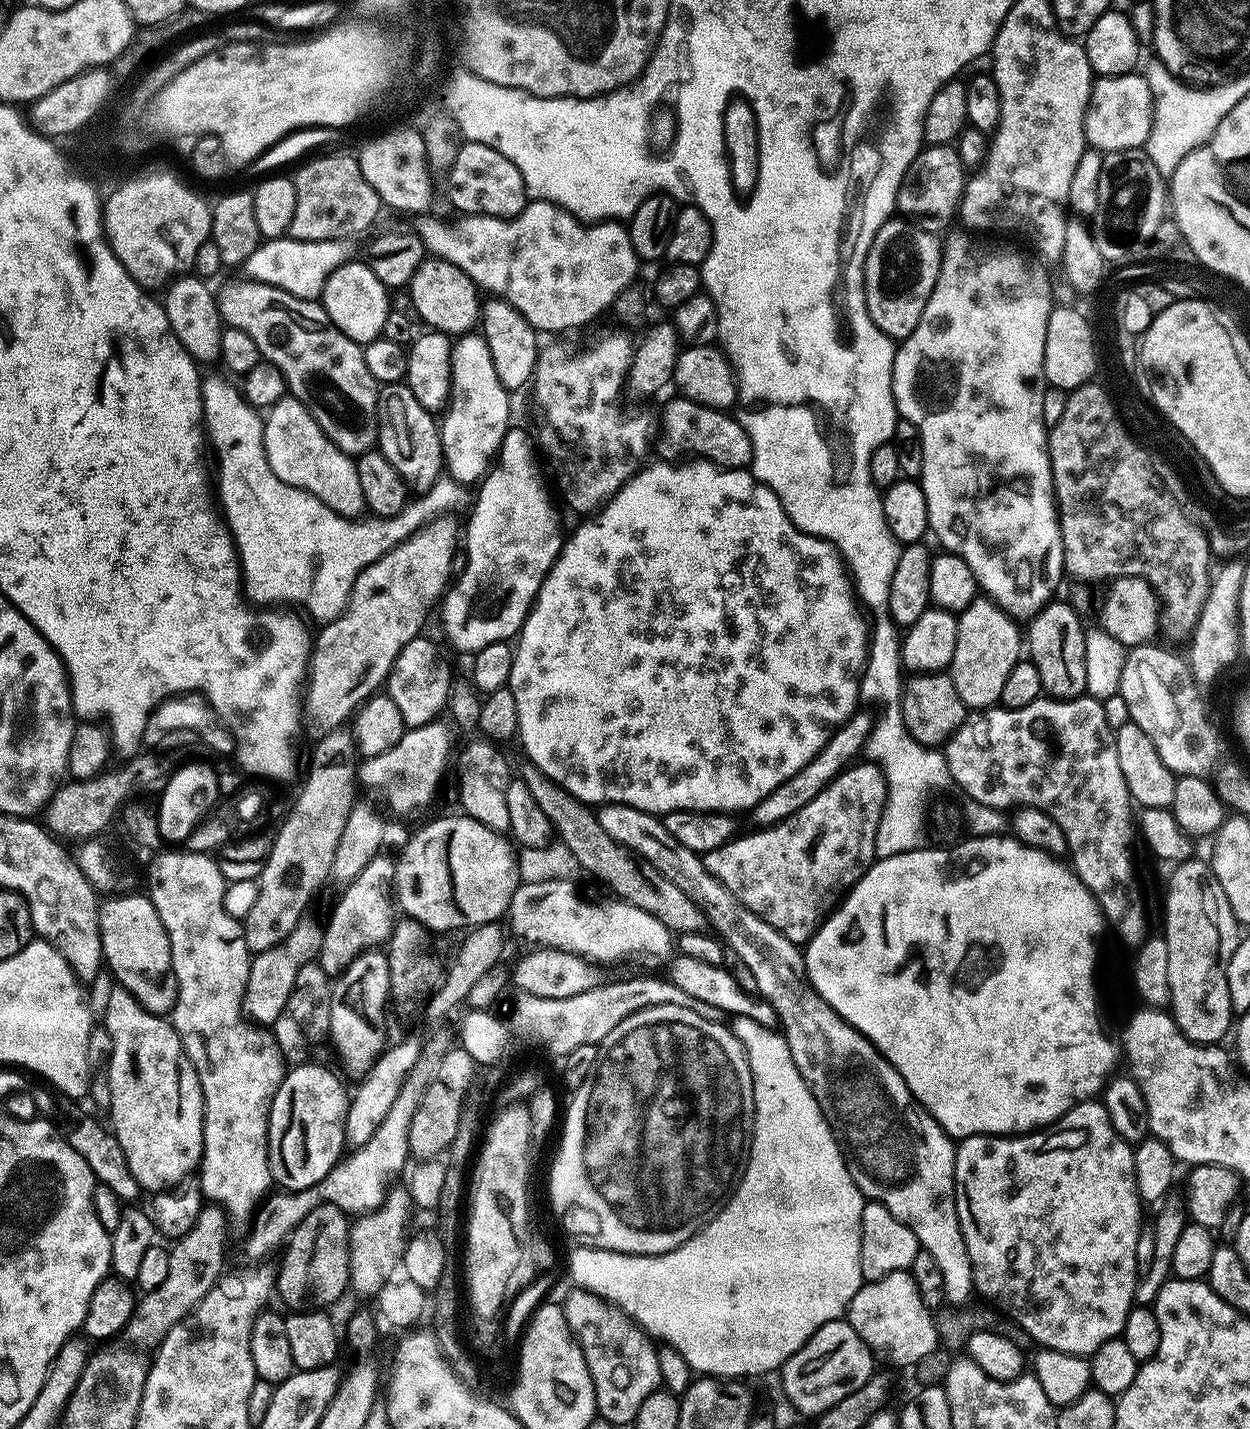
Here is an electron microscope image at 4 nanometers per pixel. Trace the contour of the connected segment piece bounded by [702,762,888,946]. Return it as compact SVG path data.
M860 763L845 768L816 798L785 820L752 830L749 836L737 835L728 844L718 846L718 850L703 853L706 870L710 870L710 874L714 874L714 878L718 878L742 906L770 922L770 926L786 934L786 938L795 944L803 946L808 943L832 909L844 899L848 889L853 888L878 859L878 822L886 806L888 783L878 764Z

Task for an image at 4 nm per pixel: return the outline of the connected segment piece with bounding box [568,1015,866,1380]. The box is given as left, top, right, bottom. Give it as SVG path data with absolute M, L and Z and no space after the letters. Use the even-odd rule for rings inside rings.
M737 1015L735 1019L731 1021L730 1027L733 1034L738 1038L738 1042L742 1042L744 1052L748 1056L748 1065L750 1066L750 1074L752 1075L752 1085L754 1086L754 1122L755 1126L752 1128L752 1143L748 1150L748 1158L744 1165L744 1171L732 1193L724 1202L724 1207L712 1217L712 1221L699 1228L695 1234L690 1237L686 1242L682 1242L682 1246L678 1246L674 1250L670 1250L666 1254L661 1256L631 1256L625 1252L611 1252L605 1248L593 1248L591 1246L576 1246L572 1252L572 1257L568 1260L568 1272L572 1275L571 1283L578 1288L585 1288L587 1292L593 1292L594 1295L602 1297L608 1303L613 1304L616 1308L621 1308L622 1311L628 1315L628 1317L638 1325L639 1328L643 1328L649 1336L652 1337L653 1341L659 1342L661 1345L668 1345L678 1352L686 1360L689 1366L692 1368L693 1373L699 1374L701 1377L715 1376L722 1380L740 1380L741 1378L748 1378L744 1376L764 1376L767 1372L775 1373L777 1370L783 1368L784 1363L793 1356L797 1350L804 1345L810 1339L816 1331L822 1326L826 1326L826 1322L834 1322L835 1320L841 1319L847 1313L850 1302L854 1298L854 1294L858 1294L858 1290L862 1285L866 1283L864 1275L862 1274L862 1262L860 1261L860 1255L862 1254L862 1210L866 1203L863 1194L858 1190L858 1186L854 1182L854 1178L850 1174L848 1169L848 1161L840 1147L839 1140L836 1139L836 1133L832 1131L831 1124L824 1116L823 1110L820 1108L820 1101L817 1100L816 1095L810 1090L808 1083L804 1081L804 1078L798 1066L794 1064L794 1058L790 1054L790 1046L788 1045L788 1037L781 1034L775 1027L767 1028L764 1025L760 1025L756 1021L752 1021L749 1017L742 1017Z

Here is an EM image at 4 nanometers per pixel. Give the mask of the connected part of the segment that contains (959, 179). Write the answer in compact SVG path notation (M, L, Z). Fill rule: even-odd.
M946 144L925 146L920 149L916 161L908 167L908 172L900 183L896 207L905 217L929 220L924 221L929 225L944 224L951 216L953 219L957 215L965 179L966 169L958 158L955 147Z

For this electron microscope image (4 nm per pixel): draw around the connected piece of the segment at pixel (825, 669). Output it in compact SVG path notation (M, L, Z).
M703 458L689 459L689 464L648 464L636 471L615 494L604 503L604 507L595 513L585 524L580 524L572 533L567 533L560 553L553 562L552 568L545 574L541 588L528 611L528 616L521 626L518 639L514 644L512 669L507 688L514 694L514 702L518 705L518 722L516 732L520 736L520 744L524 747L527 763L538 766L542 774L546 774L558 786L562 786L574 798L589 806L603 806L606 804L625 804L634 806L634 810L663 814L674 810L698 810L699 812L727 812L729 814L747 813L756 804L762 802L782 782L798 774L803 767L815 758L819 751L826 746L833 732L847 722L857 711L856 700L860 695L860 674L864 670L864 663L868 657L868 637L870 635L870 620L865 609L856 599L852 581L848 575L847 567L834 545L820 536L812 536L803 532L782 510L782 502L762 482L752 477L751 471L743 468L721 468Z

